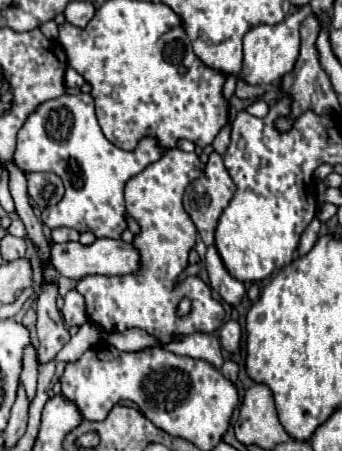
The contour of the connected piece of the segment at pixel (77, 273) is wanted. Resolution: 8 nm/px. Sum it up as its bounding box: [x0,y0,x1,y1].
[51,239,141,279]

